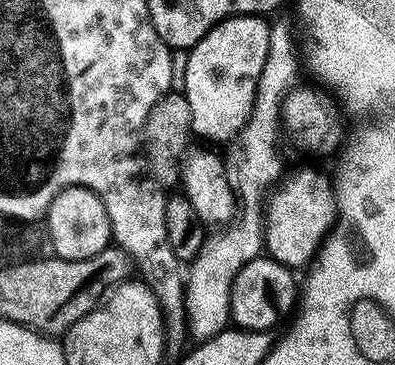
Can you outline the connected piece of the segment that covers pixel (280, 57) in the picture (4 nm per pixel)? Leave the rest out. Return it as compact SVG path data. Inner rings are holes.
M273 20L270 25L270 51L266 55L266 67L262 67L262 75L258 79L248 125L238 138L240 158L236 165L234 161L238 216L223 226L222 231L217 232L220 233L217 237L209 236L205 240L202 251L186 269L184 302L188 308L188 328L191 336L196 336L196 339L213 337L226 328L230 321L230 291L234 279L250 260L250 255L264 249L265 201L270 190L277 184L276 176L284 169L284 161L280 158L280 109L286 94L298 85L296 76L299 73L302 73L302 61L298 56L298 41L296 45L292 38L292 29L286 22Z

